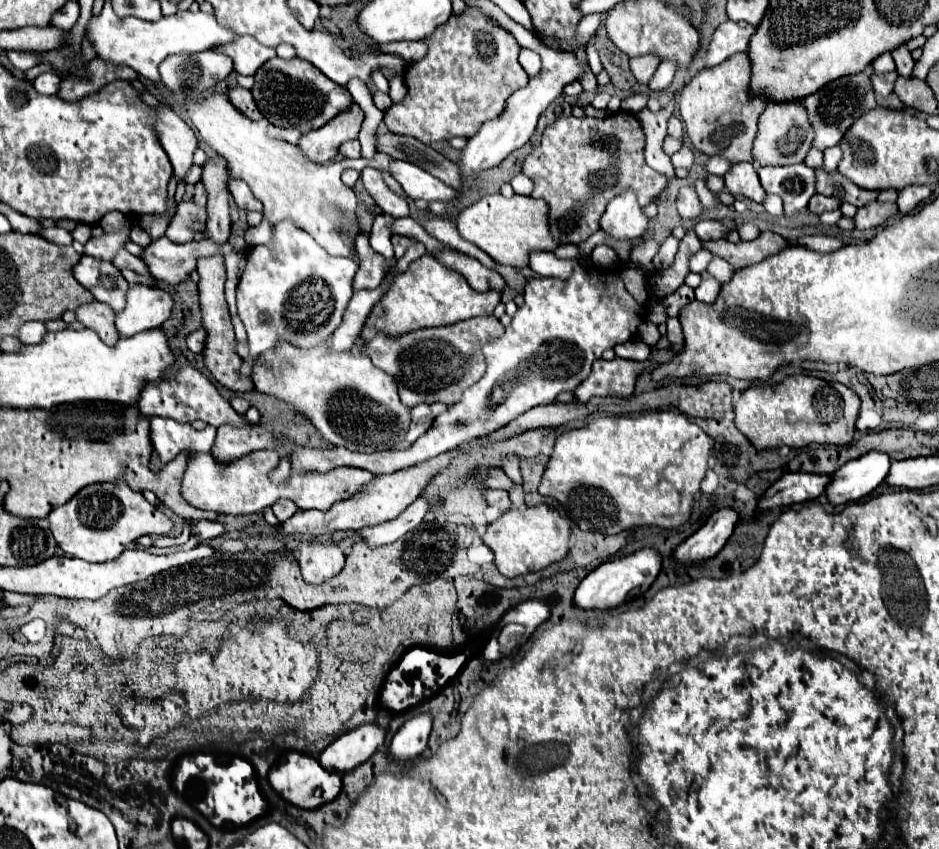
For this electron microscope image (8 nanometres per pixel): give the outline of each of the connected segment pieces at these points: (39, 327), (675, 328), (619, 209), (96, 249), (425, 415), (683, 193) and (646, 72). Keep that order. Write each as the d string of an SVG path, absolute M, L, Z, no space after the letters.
M26 322L26 324L18 330L18 340L20 340L22 344L38 344L44 334L46 334L46 328L44 328L42 322Z
M668 318L668 334L666 336L668 336L674 350L682 350L684 334L682 334L682 326L680 326L678 318Z
M632 188L622 190L614 200L610 200L604 216L600 218L602 230L606 230L614 240L640 238L646 232L648 222L650 220L638 204Z
M124 226L122 230L116 232L104 232L98 238L90 238L84 244L84 254L112 262L116 252L124 248L124 244L130 240L130 226Z
M416 406L416 408L412 408L412 420L410 420L410 428L406 432L406 442L414 444L430 428L432 420L434 418L432 418L428 406Z
M682 186L680 192L678 192L678 198L676 198L676 208L678 208L678 214L682 218L698 218L702 214L702 204L698 200L698 194L694 190L694 186Z
M646 54L646 56L638 56L638 58L630 58L630 68L632 68L632 74L636 76L638 82L642 84L648 84L652 74L656 72L660 64L660 58L654 56L654 54Z

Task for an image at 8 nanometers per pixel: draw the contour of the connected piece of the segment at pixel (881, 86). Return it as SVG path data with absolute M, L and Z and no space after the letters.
M872 72L870 74L870 82L874 86L874 92L880 96L880 98L888 98L892 94L892 86L894 86L894 80L898 78L898 72L886 72L886 74L876 74Z

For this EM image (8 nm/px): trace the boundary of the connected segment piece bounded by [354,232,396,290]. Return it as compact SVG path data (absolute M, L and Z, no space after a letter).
M369 235L358 236L356 246L360 246L360 270L354 276L354 290L378 288L380 280L396 266L396 258L384 258L370 246Z

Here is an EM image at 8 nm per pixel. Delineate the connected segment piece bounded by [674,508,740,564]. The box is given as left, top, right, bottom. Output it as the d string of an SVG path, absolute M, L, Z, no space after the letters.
M736 508L716 510L698 532L694 532L686 542L682 542L674 550L674 558L682 564L688 564L716 556L732 536L738 522L740 512Z

